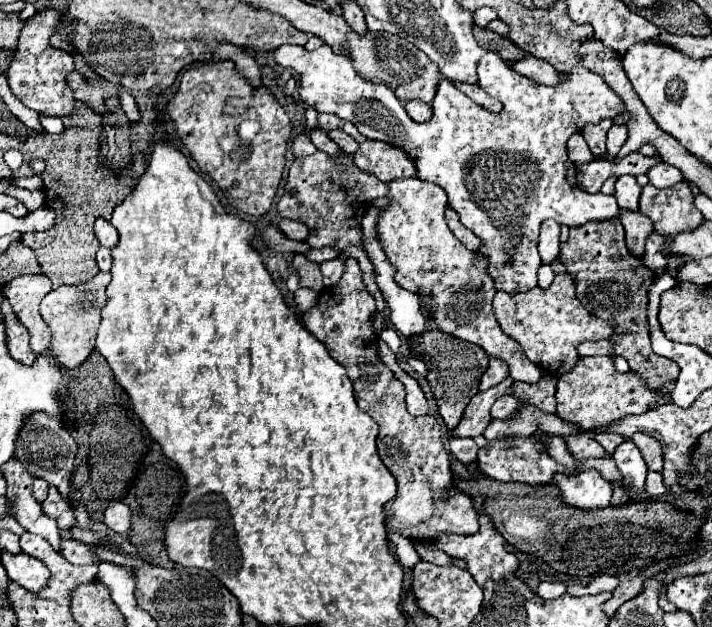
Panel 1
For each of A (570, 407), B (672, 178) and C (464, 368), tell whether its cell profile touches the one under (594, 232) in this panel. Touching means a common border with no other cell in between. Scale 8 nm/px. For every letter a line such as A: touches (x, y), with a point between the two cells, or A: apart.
A: touches (644, 378)
B: apart
C: apart

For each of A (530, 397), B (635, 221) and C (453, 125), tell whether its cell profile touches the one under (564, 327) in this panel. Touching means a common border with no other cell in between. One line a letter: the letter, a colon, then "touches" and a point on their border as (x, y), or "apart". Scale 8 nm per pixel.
A: touches (551, 376)
B: apart
C: touches (517, 292)

